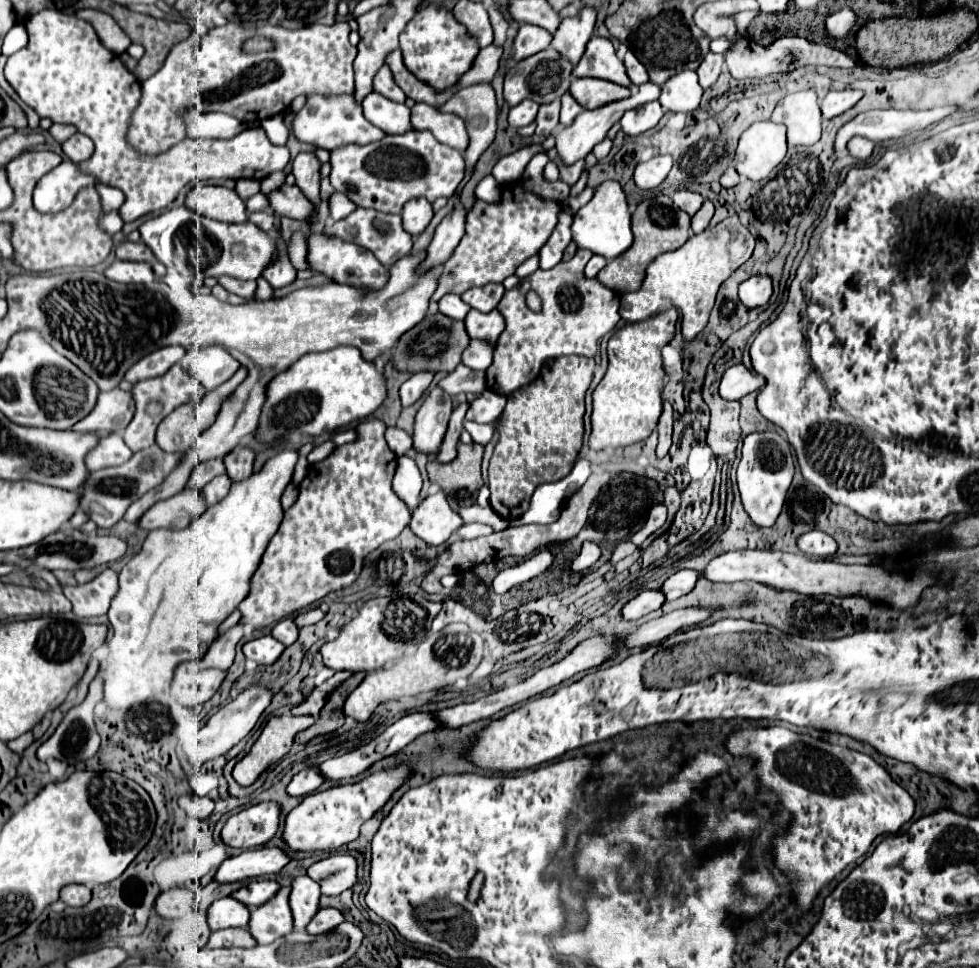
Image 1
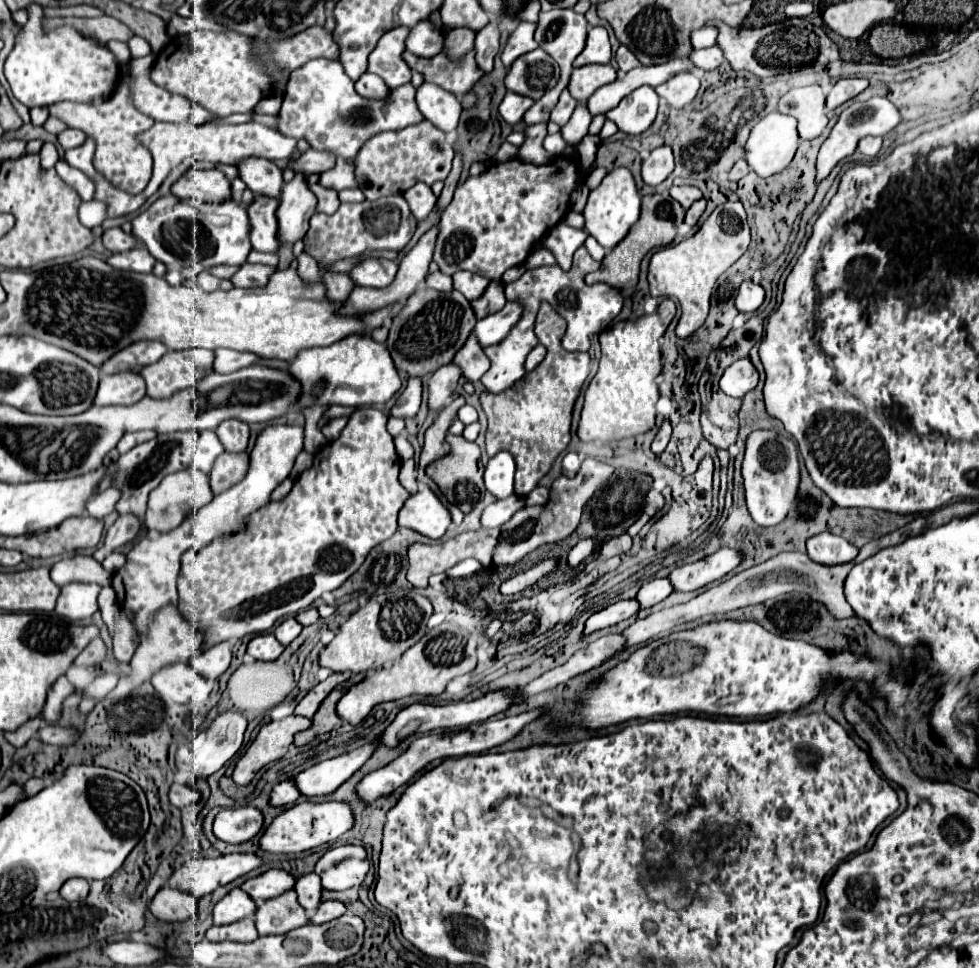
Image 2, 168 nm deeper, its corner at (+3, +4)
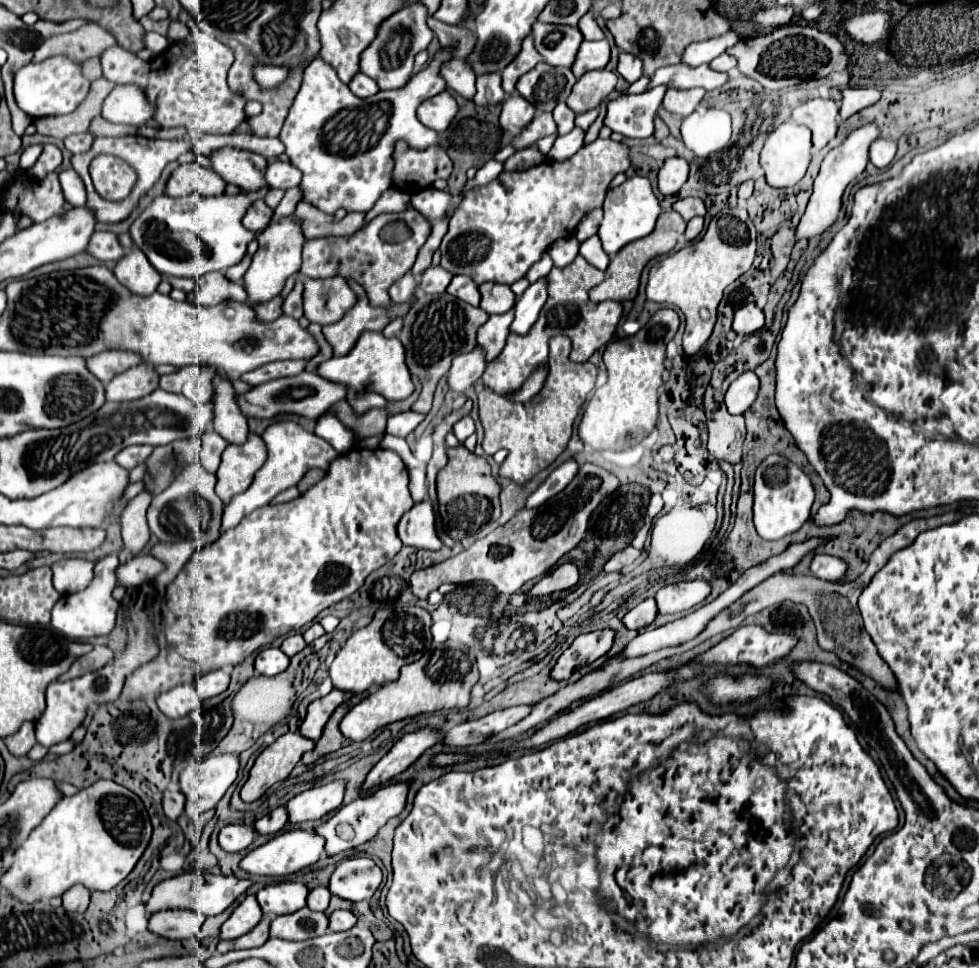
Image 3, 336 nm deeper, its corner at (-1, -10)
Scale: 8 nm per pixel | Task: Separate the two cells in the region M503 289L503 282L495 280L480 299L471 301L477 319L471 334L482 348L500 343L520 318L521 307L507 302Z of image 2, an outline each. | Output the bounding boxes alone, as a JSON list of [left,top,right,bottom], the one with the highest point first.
[[471,280,507,320],[471,302,522,348]]

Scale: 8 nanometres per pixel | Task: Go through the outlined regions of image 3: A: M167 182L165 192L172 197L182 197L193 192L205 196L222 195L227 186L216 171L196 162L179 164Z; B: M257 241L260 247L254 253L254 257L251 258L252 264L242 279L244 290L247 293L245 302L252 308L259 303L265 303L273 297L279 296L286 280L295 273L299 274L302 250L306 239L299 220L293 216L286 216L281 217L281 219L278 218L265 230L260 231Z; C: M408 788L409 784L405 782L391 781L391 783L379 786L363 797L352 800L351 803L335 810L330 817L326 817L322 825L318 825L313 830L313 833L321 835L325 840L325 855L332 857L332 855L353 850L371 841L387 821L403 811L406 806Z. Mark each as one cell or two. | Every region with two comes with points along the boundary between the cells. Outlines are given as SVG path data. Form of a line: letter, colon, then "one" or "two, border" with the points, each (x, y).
A: one
B: one
C: one

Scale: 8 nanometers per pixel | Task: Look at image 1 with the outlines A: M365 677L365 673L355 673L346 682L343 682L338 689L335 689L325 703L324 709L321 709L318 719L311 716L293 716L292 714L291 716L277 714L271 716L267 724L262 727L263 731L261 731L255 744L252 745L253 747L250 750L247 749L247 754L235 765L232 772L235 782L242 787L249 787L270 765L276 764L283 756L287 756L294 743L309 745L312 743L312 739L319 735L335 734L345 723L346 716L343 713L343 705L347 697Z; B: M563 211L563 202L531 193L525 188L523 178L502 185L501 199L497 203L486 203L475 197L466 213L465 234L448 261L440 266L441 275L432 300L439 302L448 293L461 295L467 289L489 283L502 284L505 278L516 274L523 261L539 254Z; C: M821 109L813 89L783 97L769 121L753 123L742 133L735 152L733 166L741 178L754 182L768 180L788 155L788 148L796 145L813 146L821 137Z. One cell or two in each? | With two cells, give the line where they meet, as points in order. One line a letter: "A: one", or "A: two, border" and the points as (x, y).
A: two, border (316, 719), (293, 739), (294, 742)
B: one
C: two, border (770, 120), (772, 119), (785, 126), (788, 144)

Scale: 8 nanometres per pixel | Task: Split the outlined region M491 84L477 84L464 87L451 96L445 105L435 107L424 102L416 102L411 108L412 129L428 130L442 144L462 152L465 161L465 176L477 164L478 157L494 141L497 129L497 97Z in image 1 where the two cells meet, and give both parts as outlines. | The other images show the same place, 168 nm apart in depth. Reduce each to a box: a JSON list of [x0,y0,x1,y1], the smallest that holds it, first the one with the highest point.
[[438,83,498,176],[410,102,469,152]]

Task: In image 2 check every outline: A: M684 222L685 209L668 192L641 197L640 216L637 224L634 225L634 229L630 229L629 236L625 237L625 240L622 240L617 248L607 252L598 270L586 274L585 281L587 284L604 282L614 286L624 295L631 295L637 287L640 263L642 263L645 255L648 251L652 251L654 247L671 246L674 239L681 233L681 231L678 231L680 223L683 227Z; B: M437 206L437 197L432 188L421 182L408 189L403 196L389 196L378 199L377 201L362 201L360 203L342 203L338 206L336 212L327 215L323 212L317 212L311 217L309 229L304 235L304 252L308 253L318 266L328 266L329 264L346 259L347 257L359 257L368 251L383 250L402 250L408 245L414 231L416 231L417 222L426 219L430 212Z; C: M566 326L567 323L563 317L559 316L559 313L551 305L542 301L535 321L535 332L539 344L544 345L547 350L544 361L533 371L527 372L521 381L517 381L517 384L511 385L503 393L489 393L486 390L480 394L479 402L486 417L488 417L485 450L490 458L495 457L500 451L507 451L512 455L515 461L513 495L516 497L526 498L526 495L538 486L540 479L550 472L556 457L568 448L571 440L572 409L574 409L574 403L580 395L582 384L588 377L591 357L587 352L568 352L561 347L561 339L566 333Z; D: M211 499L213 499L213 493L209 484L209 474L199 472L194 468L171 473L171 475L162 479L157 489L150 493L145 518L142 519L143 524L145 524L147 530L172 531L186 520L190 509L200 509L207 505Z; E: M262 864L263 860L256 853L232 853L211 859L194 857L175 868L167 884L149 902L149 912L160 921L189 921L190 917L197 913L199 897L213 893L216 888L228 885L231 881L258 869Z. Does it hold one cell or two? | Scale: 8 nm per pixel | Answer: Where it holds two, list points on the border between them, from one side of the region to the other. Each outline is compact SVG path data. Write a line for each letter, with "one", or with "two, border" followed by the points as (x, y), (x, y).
A: one
B: two, border (403, 196), (409, 209), (416, 222)
C: one
D: one
E: two, border (166, 885), (180, 888), (197, 898)

